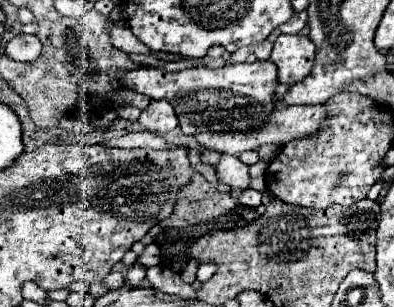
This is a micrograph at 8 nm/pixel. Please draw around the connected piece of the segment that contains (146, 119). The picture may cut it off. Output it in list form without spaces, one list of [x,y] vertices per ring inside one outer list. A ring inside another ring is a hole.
[[[152,100],[146,110],[142,110],[138,118],[140,126],[154,134],[166,134],[178,126],[178,118],[174,114],[174,108],[166,100]]]

